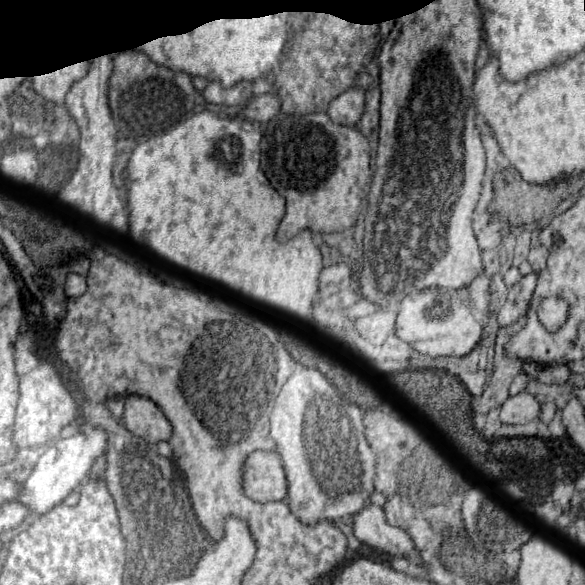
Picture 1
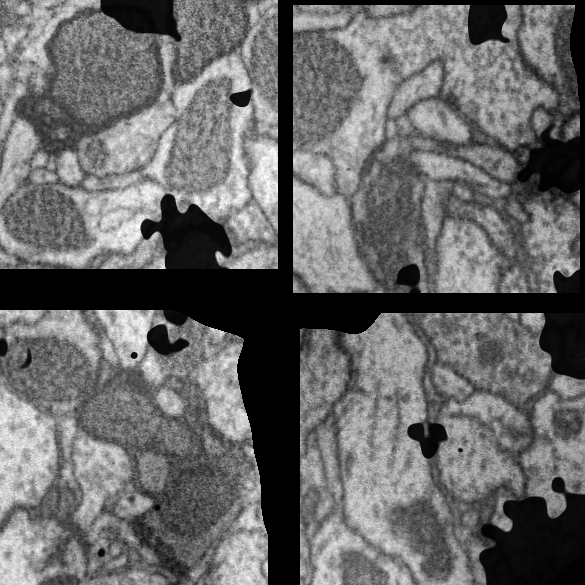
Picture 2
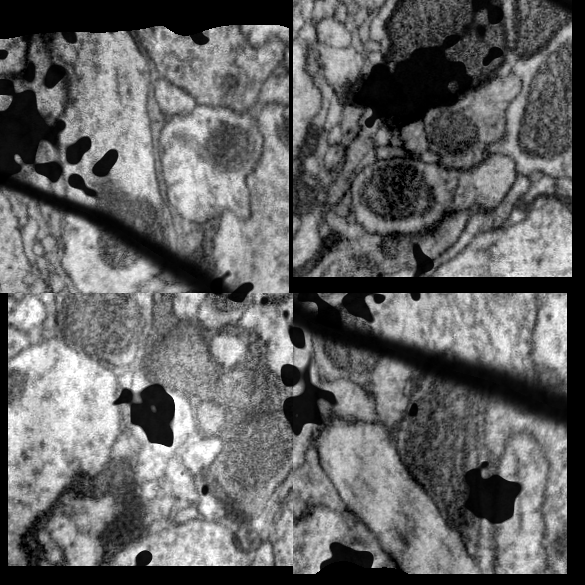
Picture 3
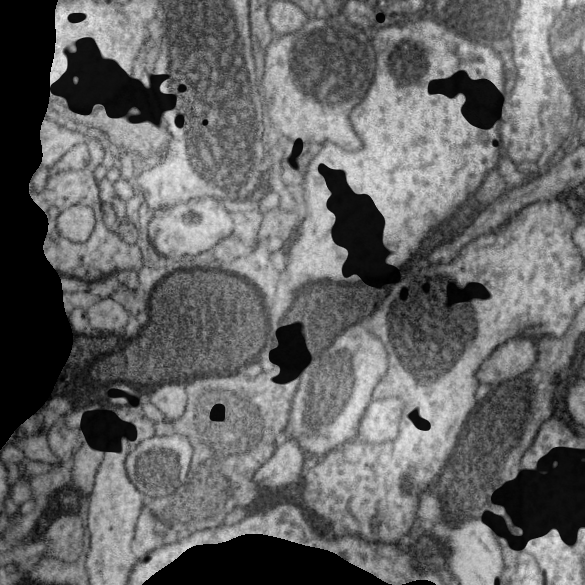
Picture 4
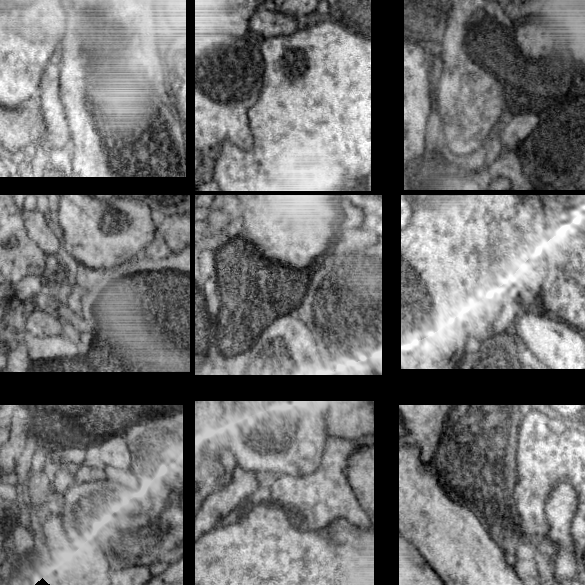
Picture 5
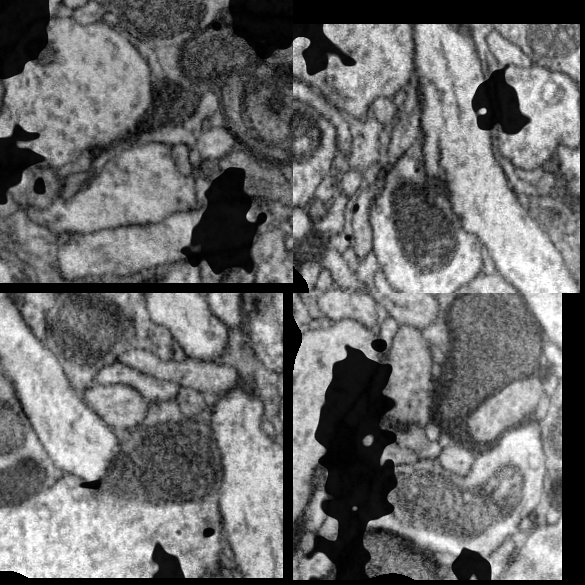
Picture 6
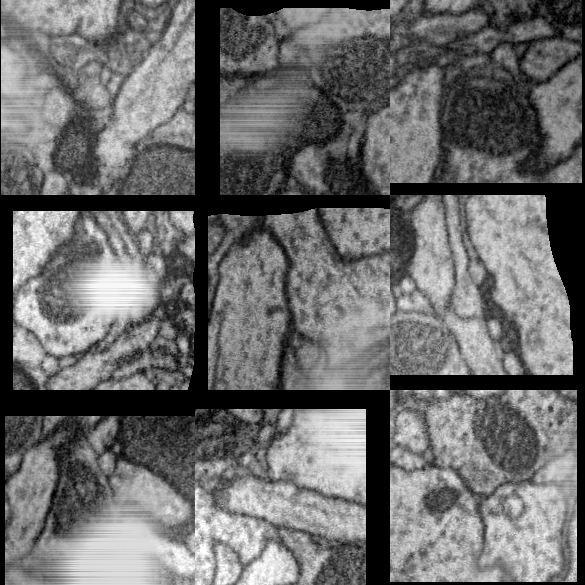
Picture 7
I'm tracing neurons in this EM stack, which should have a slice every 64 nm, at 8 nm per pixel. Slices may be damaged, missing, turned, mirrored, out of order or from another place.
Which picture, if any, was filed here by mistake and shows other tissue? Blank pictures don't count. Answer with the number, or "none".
none

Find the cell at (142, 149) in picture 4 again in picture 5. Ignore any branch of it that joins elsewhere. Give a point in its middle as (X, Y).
(15, 129)

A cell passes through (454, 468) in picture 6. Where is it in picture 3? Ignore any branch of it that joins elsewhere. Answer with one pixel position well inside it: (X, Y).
(413, 134)

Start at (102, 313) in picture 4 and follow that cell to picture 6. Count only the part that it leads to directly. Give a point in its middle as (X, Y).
(337, 303)

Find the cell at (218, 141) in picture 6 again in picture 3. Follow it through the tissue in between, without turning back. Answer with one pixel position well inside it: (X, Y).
(198, 458)

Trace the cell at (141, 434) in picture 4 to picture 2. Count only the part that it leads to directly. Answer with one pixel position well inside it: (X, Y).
(39, 177)

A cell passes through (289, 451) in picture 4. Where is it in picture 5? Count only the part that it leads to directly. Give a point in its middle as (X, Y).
(218, 506)

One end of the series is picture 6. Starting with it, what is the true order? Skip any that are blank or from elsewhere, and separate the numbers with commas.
6, 7, 2, 3, 5, 1, 4

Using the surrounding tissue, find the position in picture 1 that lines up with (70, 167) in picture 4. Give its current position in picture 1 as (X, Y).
(565, 251)

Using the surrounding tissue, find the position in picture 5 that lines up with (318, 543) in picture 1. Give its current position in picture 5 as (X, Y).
(295, 487)

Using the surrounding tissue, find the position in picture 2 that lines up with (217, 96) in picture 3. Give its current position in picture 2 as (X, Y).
(497, 382)

